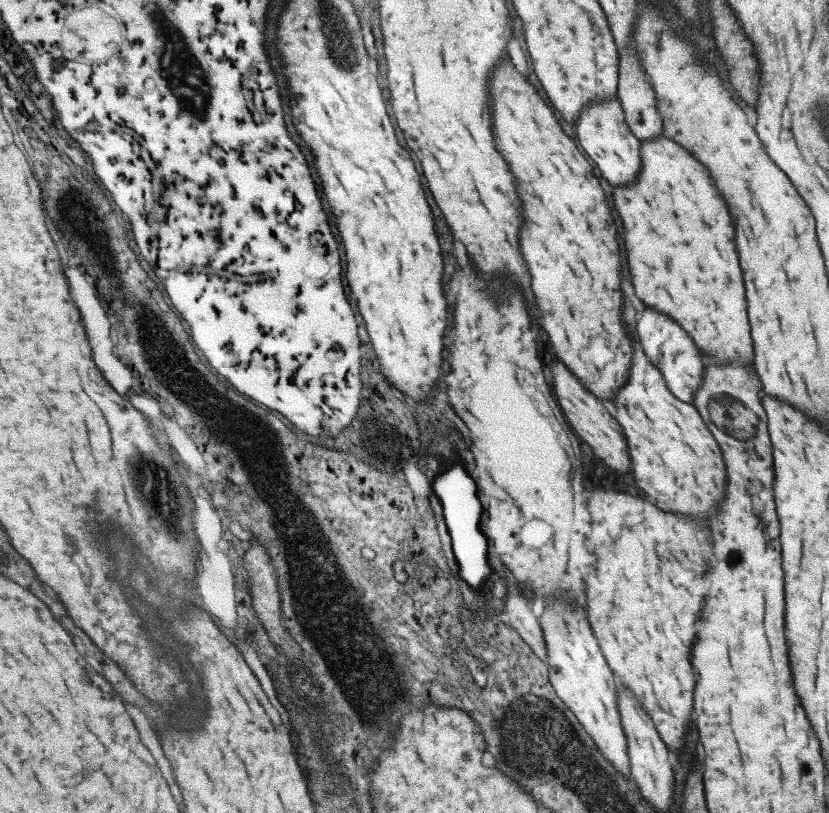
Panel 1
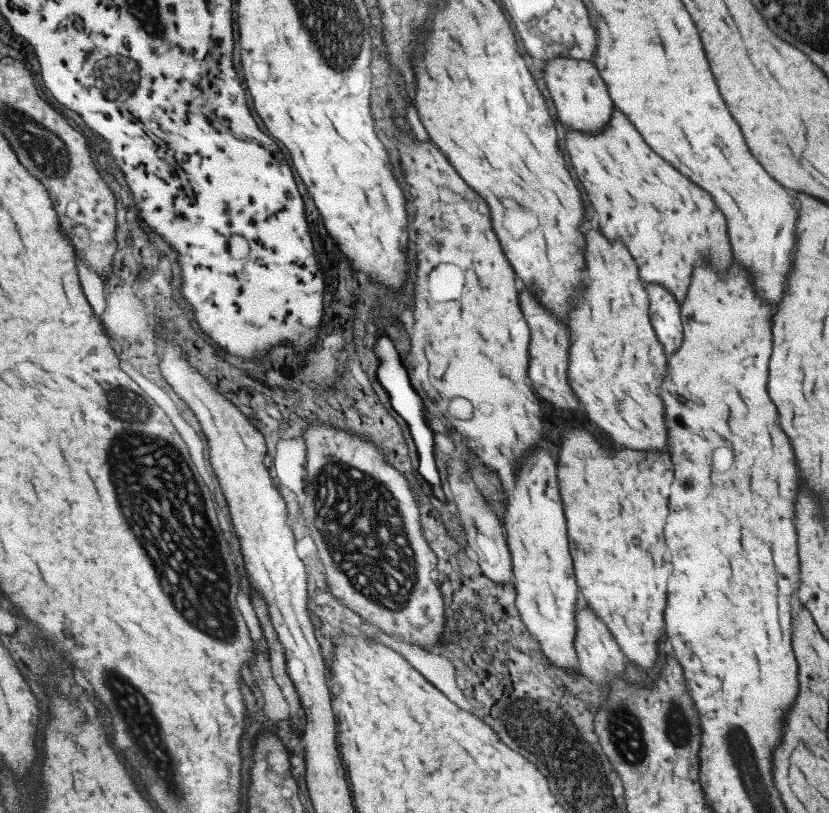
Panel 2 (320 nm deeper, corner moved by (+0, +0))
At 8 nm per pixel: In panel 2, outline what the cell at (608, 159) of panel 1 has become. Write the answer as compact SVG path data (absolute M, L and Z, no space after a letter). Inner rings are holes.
M565 57L548 58L545 61L543 80L559 122L566 130L573 129L590 135L598 133L607 124L614 104L593 63Z

